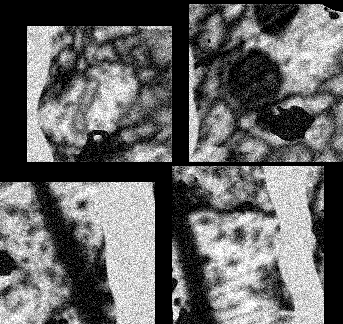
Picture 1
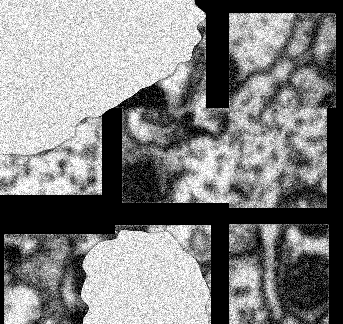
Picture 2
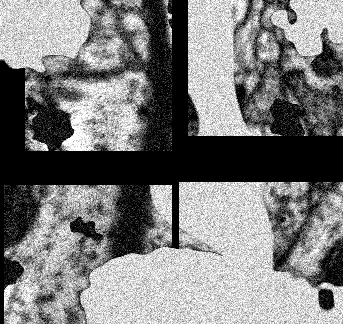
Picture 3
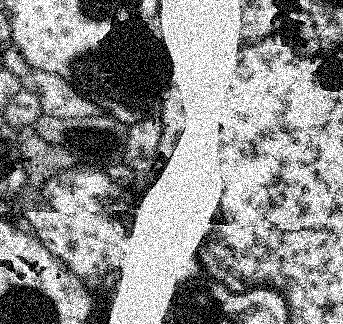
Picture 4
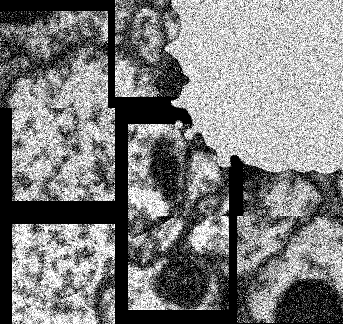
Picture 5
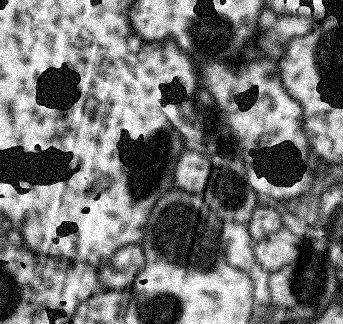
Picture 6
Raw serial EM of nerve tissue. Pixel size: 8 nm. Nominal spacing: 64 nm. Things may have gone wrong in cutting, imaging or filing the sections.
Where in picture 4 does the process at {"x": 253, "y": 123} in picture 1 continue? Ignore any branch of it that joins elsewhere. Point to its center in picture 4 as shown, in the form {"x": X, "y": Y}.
{"x": 60, "y": 102}

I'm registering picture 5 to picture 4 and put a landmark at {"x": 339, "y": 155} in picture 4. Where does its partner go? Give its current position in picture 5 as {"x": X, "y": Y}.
{"x": 39, "y": 142}

